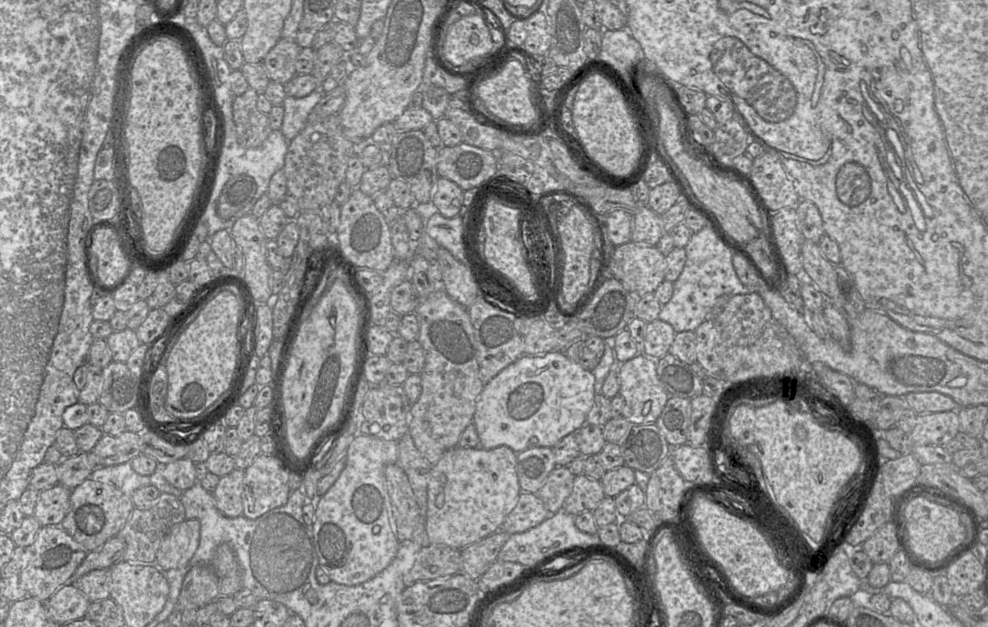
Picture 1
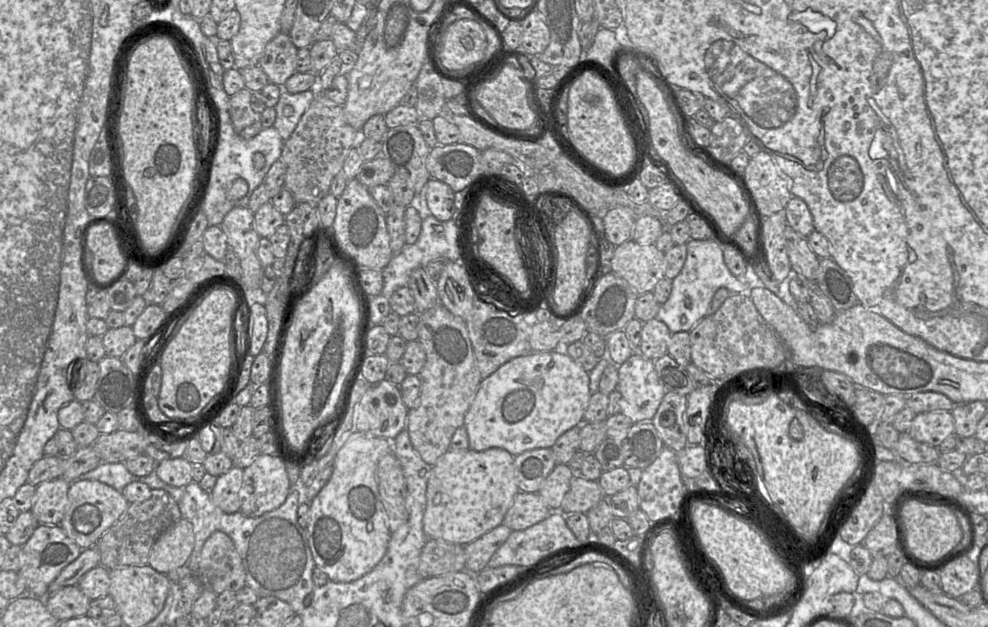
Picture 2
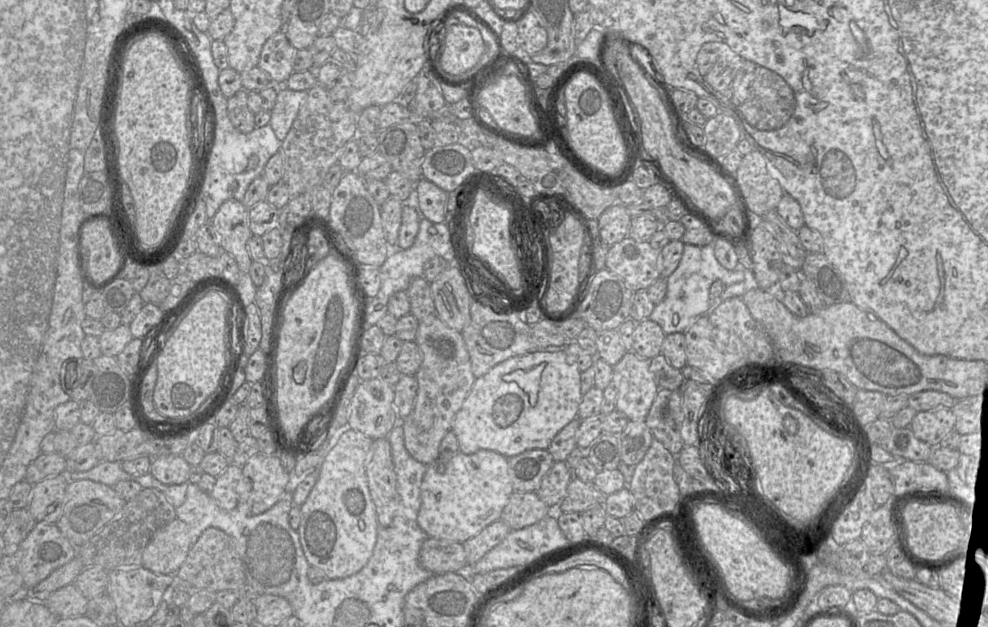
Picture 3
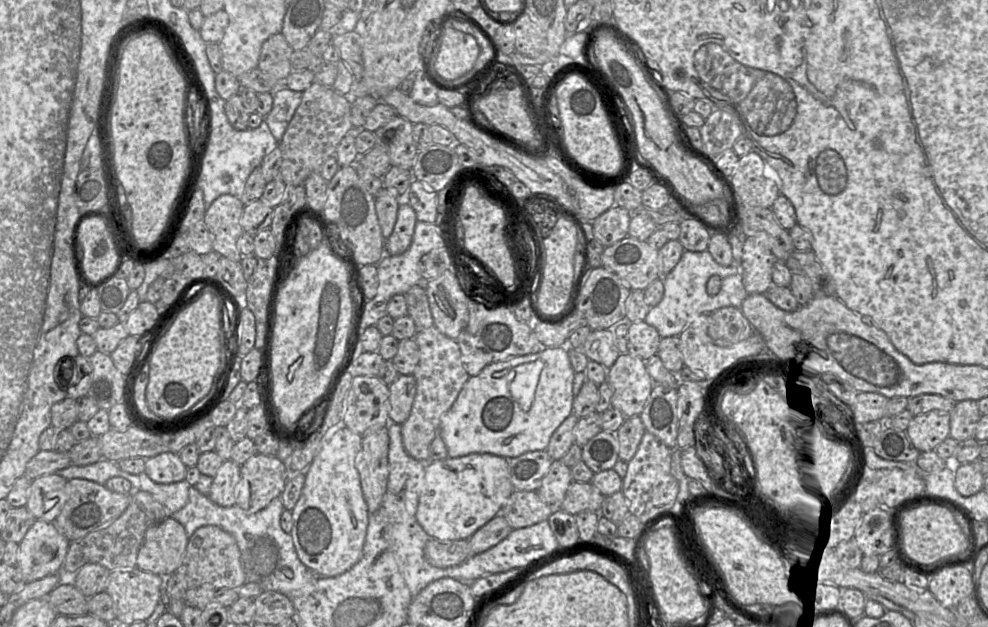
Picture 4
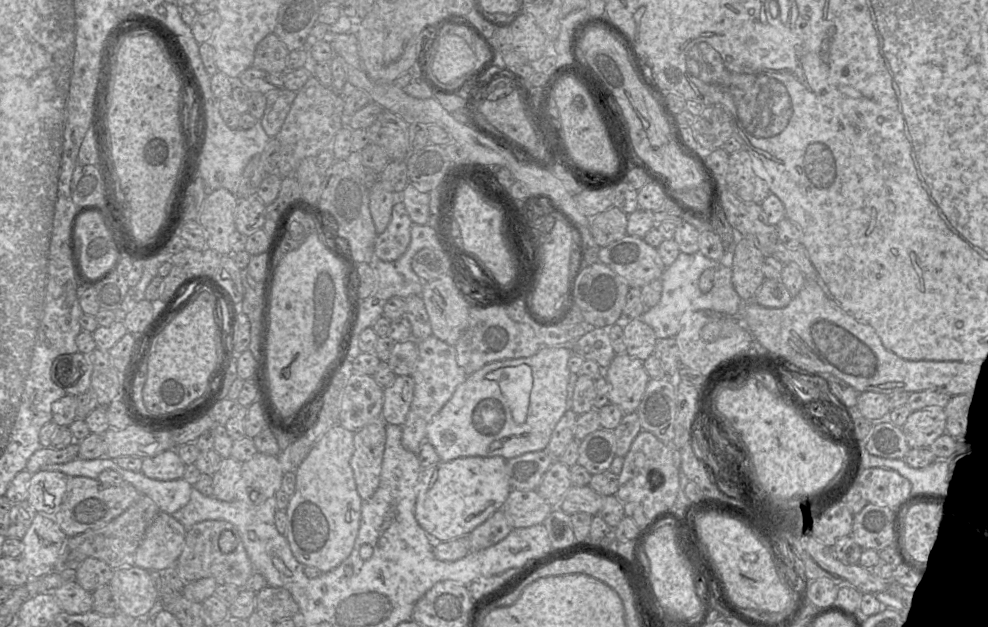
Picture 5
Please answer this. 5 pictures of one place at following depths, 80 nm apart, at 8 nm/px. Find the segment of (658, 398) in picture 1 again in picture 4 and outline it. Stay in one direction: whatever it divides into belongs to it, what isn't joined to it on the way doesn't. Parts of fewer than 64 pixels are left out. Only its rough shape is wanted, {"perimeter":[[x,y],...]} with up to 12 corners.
{"perimeter":[[621,353],[607,369],[611,406],[639,416],[654,387],[646,360]]}

